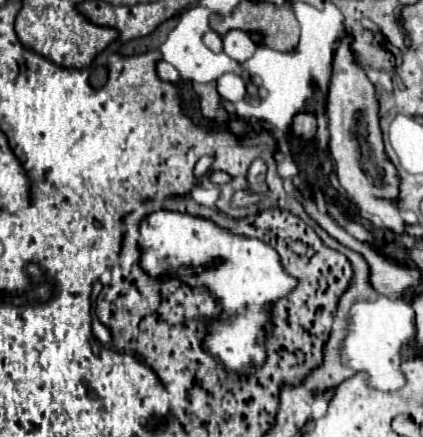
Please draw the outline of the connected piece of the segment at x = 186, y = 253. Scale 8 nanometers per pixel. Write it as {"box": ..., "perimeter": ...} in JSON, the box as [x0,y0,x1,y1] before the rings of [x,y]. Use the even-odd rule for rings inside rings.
{"box":[139,210,297,376],"perimeter":[[[157,210],[139,224],[139,250],[139,266],[153,276],[153,280],[177,278],[191,288],[205,286],[217,300],[221,314],[207,324],[203,348],[215,356],[229,374],[249,376],[265,364],[265,338],[273,314],[271,304],[297,286],[297,278],[285,272],[277,252],[269,244],[257,238],[237,236],[201,216]]]}

